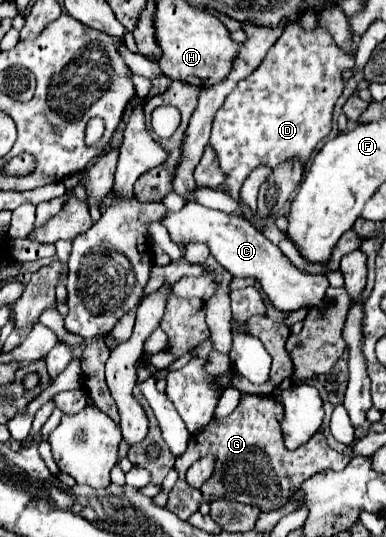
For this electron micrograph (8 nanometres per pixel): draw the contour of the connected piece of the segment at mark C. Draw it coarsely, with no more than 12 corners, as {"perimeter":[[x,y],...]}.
{"perimeter":[[190,202],[162,224],[208,242],[272,308],[324,310],[326,274],[298,270],[250,220]]}

